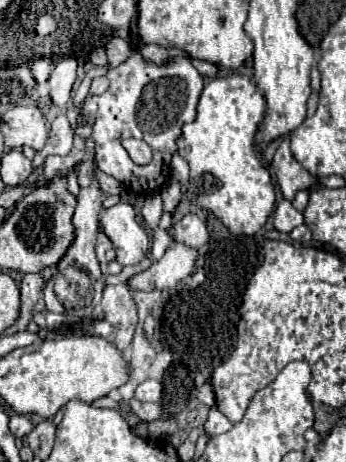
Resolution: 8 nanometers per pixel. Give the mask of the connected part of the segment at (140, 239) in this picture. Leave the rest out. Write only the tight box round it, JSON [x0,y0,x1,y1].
[101,203,149,265]

